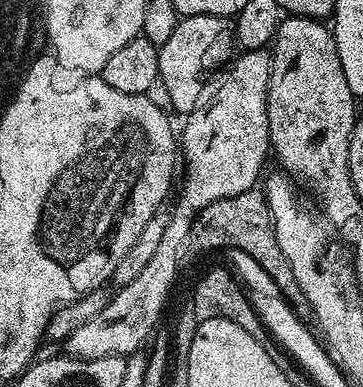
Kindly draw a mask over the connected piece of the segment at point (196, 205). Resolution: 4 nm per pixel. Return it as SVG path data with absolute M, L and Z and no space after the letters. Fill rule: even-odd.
M266 50L239 53L229 63L225 74L226 79L219 84L210 108L204 114L197 113L188 132L183 136L181 133L180 154L186 157L186 179L182 182L174 211L169 211L164 236L160 236L160 244L152 260L148 260L148 265L140 271L136 280L117 287L116 292L110 294L110 302L104 304L97 316L92 316L92 320L76 328L76 332L66 338L64 349L69 357L91 362L101 358L131 356L141 351L178 278L178 253L182 245L187 245L190 229L199 212L216 200L240 196L240 192L248 192L259 185L264 174L262 165L266 162L266 154L271 153L266 107L270 54Z

